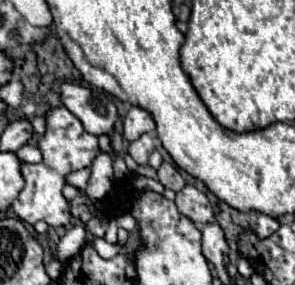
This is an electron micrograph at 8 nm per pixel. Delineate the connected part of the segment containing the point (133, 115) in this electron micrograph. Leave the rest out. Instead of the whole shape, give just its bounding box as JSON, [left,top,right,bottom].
[123,106,155,142]

